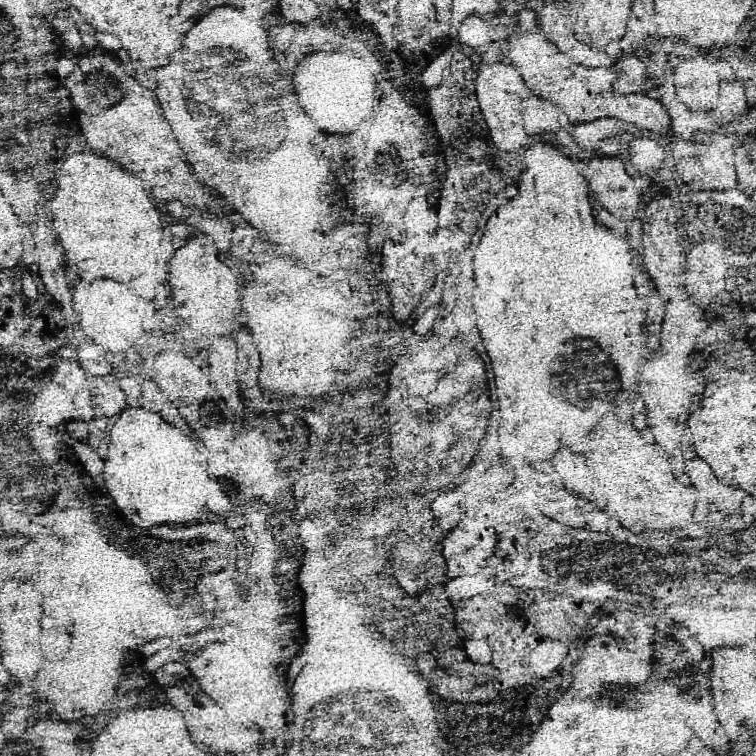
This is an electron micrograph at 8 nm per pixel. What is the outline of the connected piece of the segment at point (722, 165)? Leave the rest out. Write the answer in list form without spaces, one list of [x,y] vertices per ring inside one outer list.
[[[716,139],[708,145],[688,145],[680,143],[672,149],[672,161],[676,173],[688,185],[688,189],[698,191],[730,191],[736,189],[736,179],[732,171],[732,141],[730,139]]]

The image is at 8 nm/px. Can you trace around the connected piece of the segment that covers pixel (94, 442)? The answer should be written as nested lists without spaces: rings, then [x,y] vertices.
[[[94,419],[92,425],[90,425],[88,445],[90,445],[92,449],[98,449],[100,443],[102,443],[102,439],[106,437],[106,433],[108,433],[108,423],[106,423],[106,419]]]

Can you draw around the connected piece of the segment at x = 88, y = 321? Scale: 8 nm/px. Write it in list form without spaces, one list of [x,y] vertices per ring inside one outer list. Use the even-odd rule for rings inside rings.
[[[98,281],[92,285],[78,285],[78,289],[72,295],[74,307],[80,317],[82,333],[94,341],[94,345],[102,351],[110,353],[124,353],[128,347],[132,347],[138,337],[142,335],[142,319],[152,317],[154,305],[140,301],[130,289],[116,281]]]

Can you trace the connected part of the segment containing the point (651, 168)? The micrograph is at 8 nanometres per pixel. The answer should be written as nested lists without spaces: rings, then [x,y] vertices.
[[[639,139],[632,141],[632,165],[640,175],[654,175],[660,171],[664,147],[654,139]]]

